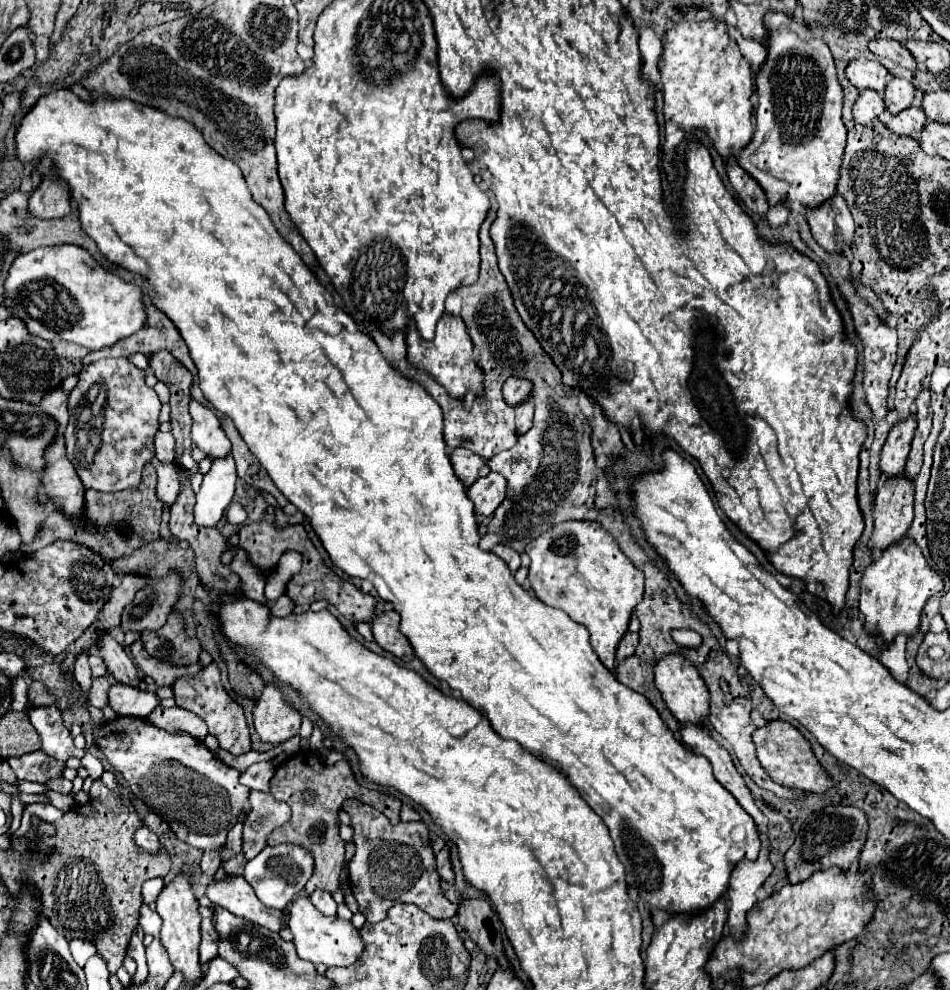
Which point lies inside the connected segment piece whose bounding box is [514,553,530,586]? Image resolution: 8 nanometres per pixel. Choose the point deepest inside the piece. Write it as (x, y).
(521, 574)

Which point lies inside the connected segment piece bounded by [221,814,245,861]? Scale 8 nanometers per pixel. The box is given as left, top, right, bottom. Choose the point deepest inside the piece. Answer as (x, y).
(234, 843)

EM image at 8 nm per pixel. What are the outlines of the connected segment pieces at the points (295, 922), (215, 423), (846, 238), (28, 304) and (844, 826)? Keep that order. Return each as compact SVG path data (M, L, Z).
M297 897L291 903L289 911L289 929L293 933L293 945L297 947L297 955L305 961L311 961L313 965L341 965L347 967L355 963L363 951L363 943L359 939L359 931L353 929L349 921L341 921L339 917L325 917L321 915L309 897Z
M197 401L189 403L189 413L193 417L191 441L193 445L213 459L223 459L231 453L231 441L227 439L215 413Z
M835 195L817 209L807 211L807 223L815 241L827 251L843 255L845 247L851 247L855 237L855 223L851 211L841 195Z
M57 245L57 247L39 247L25 255L19 255L5 279L5 297L1 303L13 317L21 319L29 333L47 341L63 339L77 343L89 351L115 345L117 341L133 335L145 321L145 307L141 301L141 289L121 281L113 273L105 273L95 259L77 245Z
M827 805L827 807L819 809L803 823L795 843L785 853L785 867L787 867L789 881L801 883L801 881L809 879L815 871L829 869L829 867L849 869L851 865L855 865L855 859L859 857L861 849L865 847L865 839L867 839L867 817L861 809L845 807L845 805Z

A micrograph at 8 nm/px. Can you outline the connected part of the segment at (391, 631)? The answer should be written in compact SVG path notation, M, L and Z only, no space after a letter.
M385 611L373 619L373 639L389 653L403 661L413 659L413 647L407 637L399 631L397 611Z

